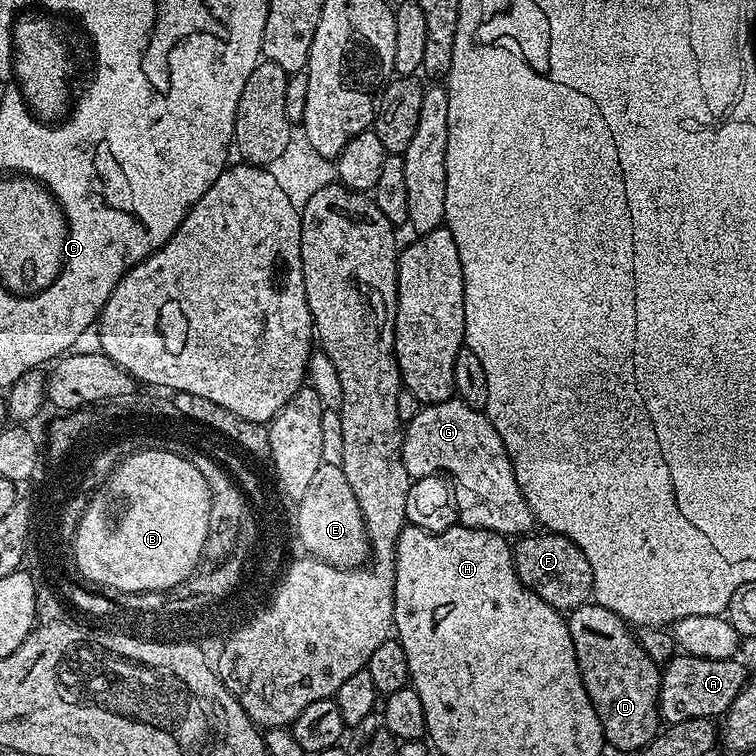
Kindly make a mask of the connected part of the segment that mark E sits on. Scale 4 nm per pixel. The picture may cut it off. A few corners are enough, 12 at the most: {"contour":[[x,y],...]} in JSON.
{"contour":[[323,462],[300,508],[317,560],[354,570],[371,555],[340,466]]}

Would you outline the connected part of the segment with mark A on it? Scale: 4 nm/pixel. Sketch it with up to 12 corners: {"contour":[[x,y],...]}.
{"contour":[[676,654],[660,673],[665,725],[723,717],[744,688],[739,659]]}

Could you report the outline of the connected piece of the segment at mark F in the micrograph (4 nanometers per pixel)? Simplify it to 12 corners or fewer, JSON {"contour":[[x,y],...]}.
{"contour":[[557,532],[512,544],[518,578],[567,614],[592,600],[586,554]]}

